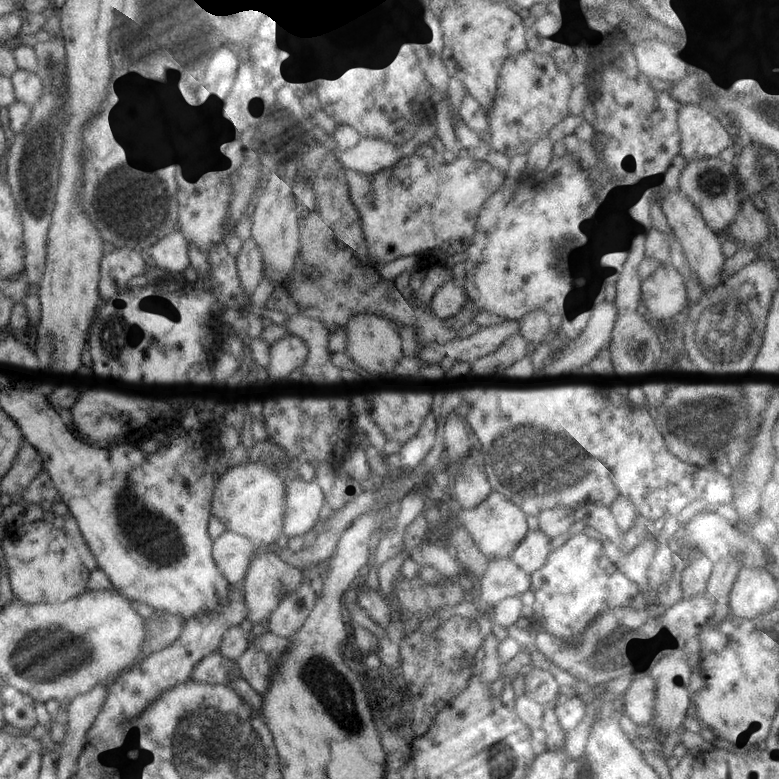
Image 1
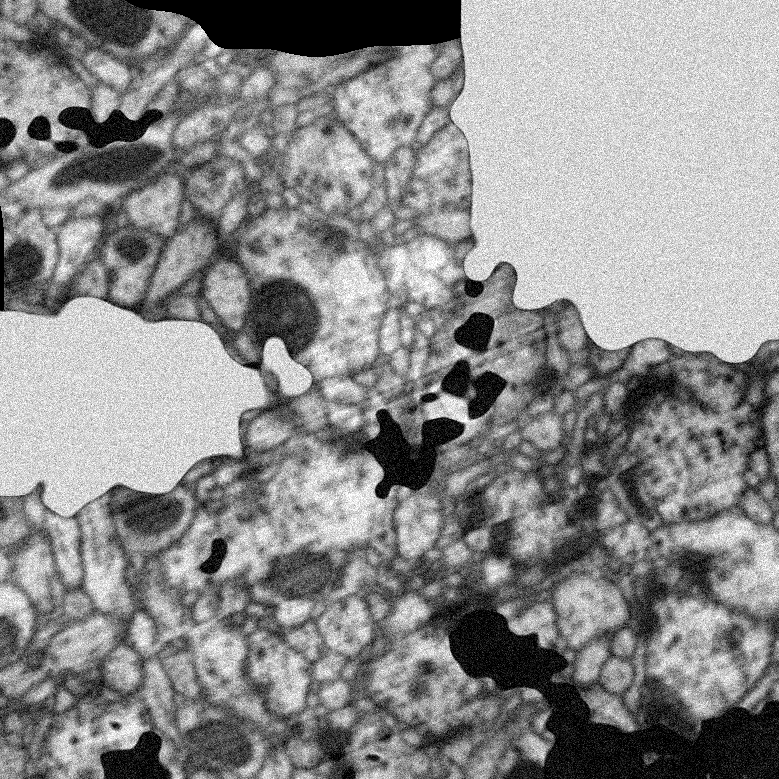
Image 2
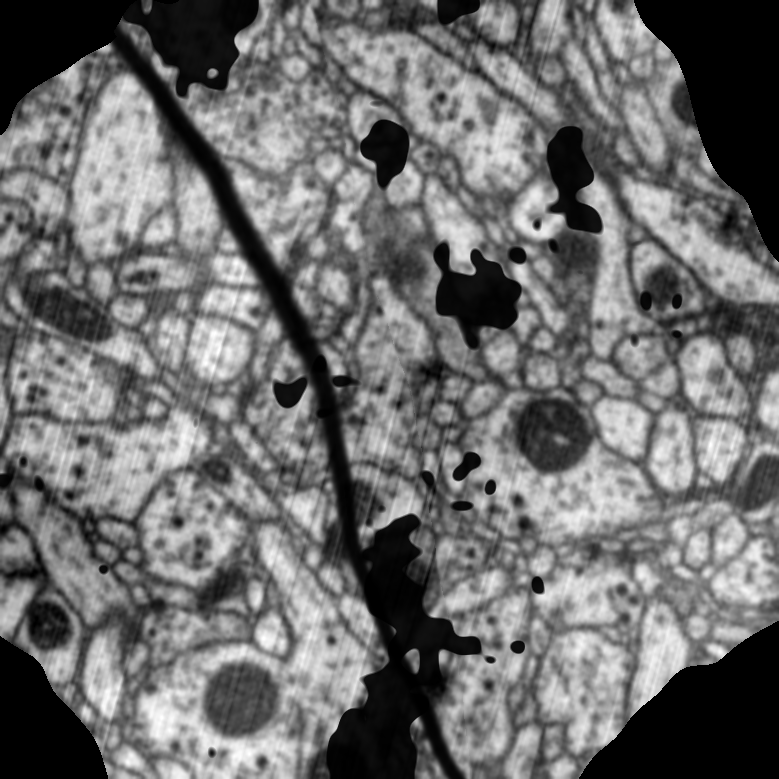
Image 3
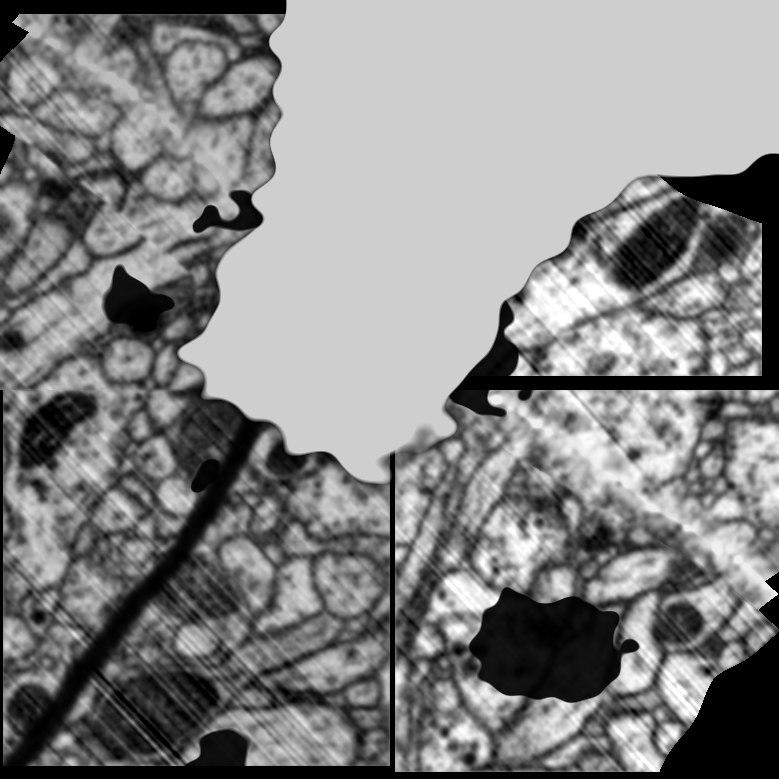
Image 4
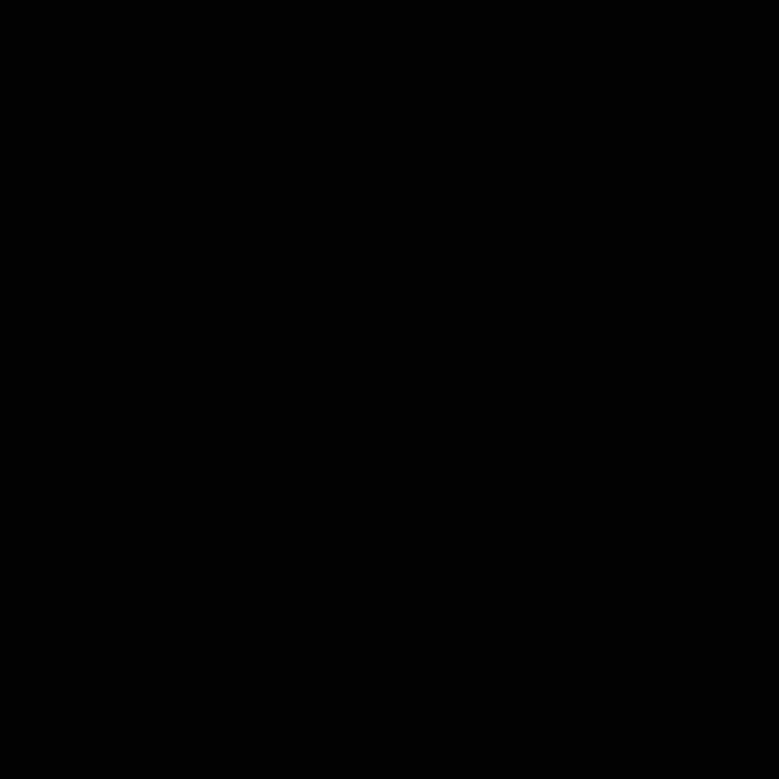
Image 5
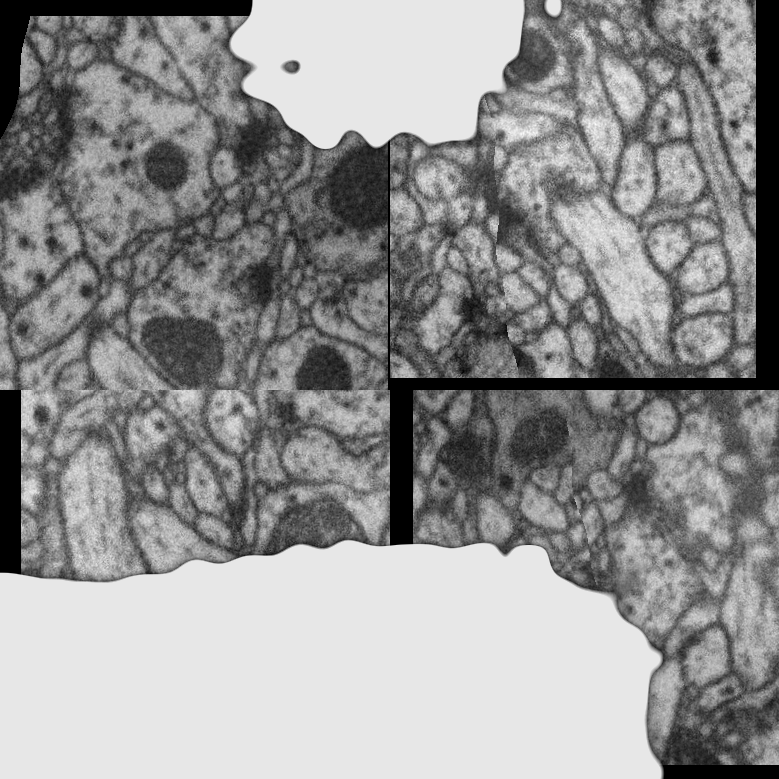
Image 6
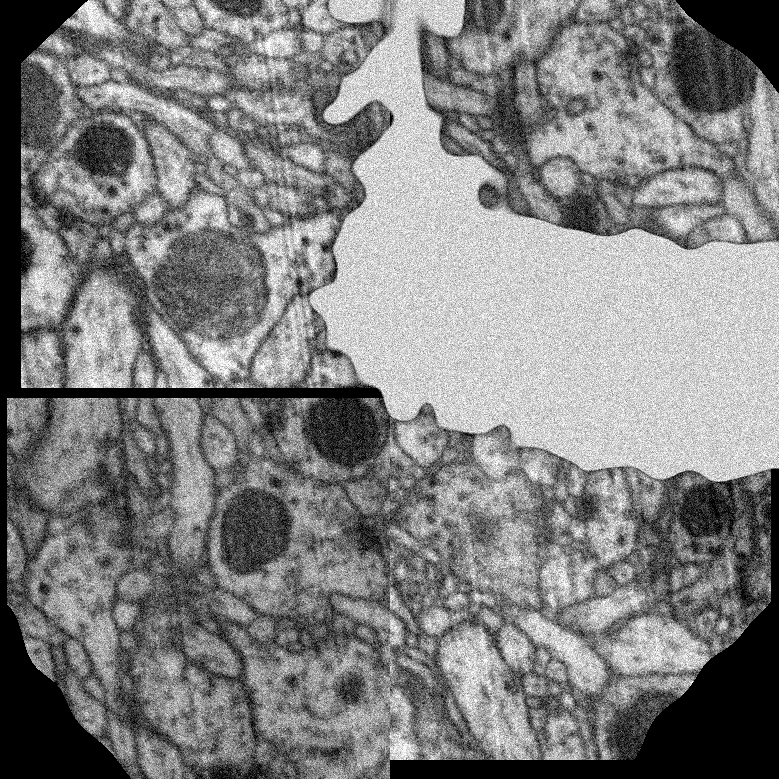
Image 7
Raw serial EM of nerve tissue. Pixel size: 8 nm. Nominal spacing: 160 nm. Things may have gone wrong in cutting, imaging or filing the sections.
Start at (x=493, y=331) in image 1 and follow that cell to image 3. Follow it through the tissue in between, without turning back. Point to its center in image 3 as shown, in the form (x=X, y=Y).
(x=482, y=396)

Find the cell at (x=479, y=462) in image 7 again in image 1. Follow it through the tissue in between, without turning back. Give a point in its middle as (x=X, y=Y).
(x=373, y=342)

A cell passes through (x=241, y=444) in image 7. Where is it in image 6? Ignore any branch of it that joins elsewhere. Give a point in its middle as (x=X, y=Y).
(x=267, y=466)

